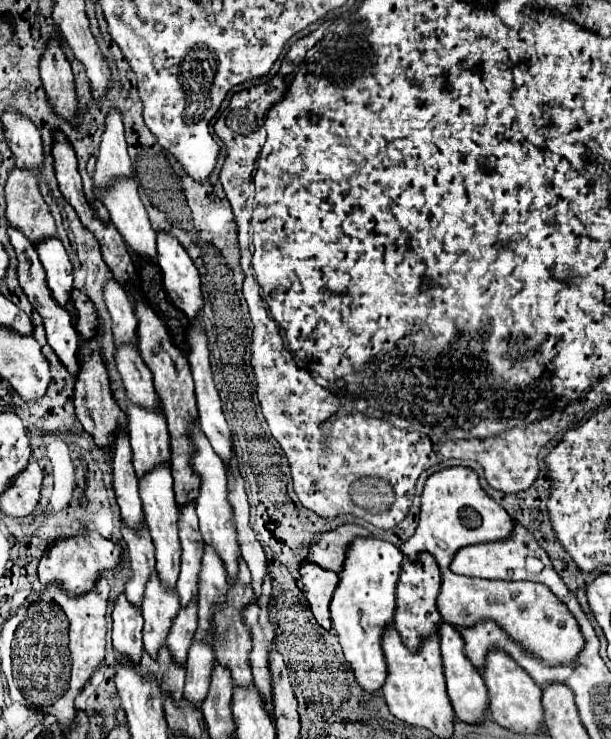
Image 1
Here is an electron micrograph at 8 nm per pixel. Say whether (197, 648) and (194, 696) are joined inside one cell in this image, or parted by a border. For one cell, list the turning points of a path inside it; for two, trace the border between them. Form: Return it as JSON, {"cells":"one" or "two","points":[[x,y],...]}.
{"cells":"one","points":[[196,672]]}

